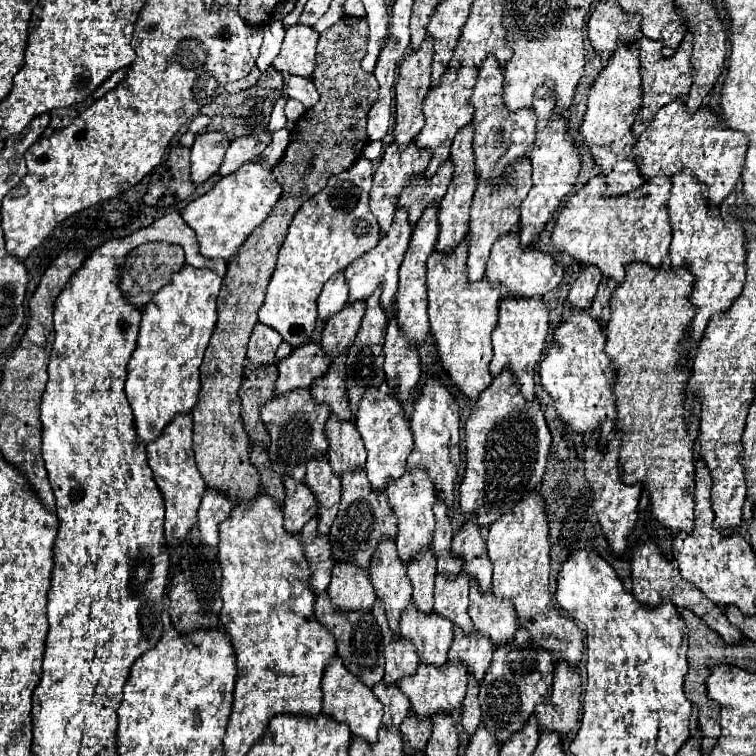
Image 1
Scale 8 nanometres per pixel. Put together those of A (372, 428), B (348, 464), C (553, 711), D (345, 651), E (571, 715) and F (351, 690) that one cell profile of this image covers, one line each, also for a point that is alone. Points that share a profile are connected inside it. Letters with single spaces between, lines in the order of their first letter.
A
B
C E
D
F

